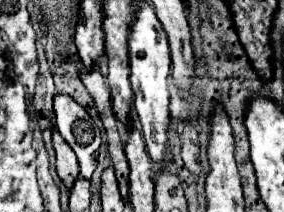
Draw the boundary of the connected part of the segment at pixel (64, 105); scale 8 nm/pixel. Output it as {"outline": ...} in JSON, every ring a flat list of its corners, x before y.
{"outline":[[56,94,54,96,54,114,56,128,62,138,76,152,80,162,80,176,90,178,96,170,98,146,100,146,100,128,94,124,92,116,82,108,72,96]]}

